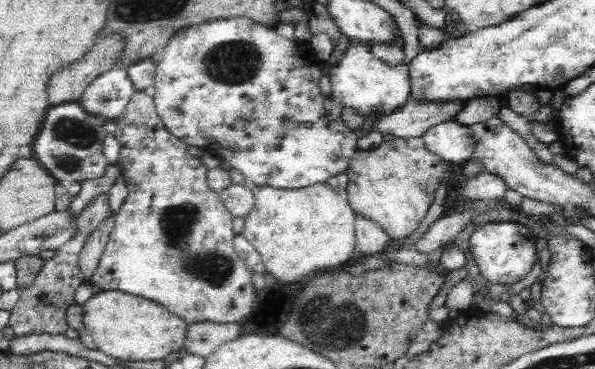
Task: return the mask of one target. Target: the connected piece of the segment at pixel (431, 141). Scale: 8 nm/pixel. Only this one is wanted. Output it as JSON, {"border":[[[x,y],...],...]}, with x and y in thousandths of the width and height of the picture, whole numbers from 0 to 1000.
{"border":[[[766,328],[736,333],[733,344],[723,344],[709,377],[719,409],[739,420],[739,431],[763,447],[780,442],[793,409],[793,377],[787,344]]]}

